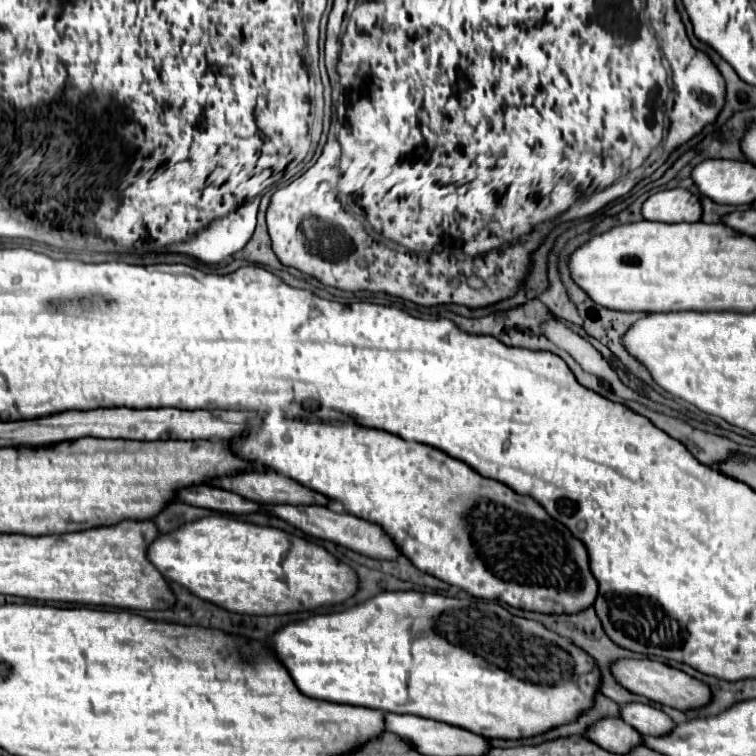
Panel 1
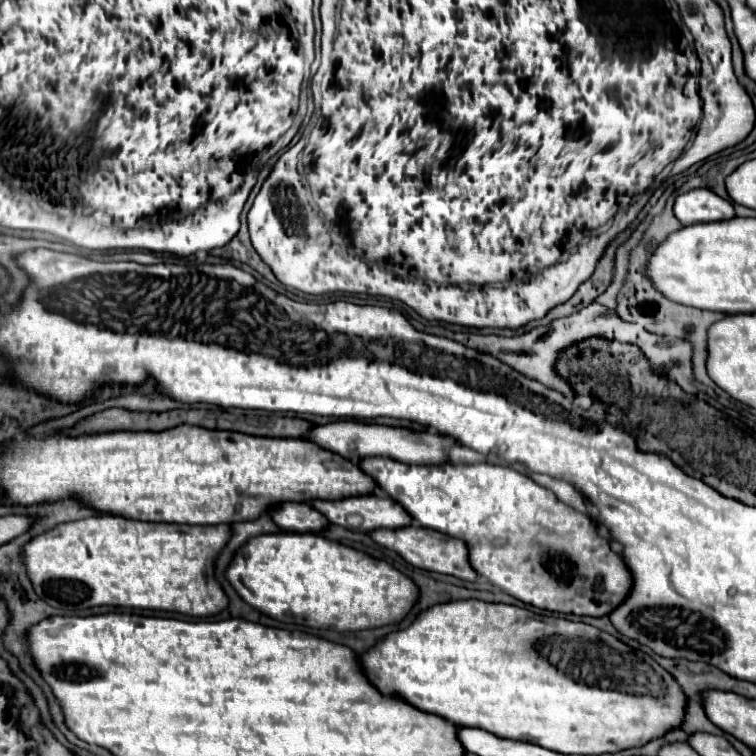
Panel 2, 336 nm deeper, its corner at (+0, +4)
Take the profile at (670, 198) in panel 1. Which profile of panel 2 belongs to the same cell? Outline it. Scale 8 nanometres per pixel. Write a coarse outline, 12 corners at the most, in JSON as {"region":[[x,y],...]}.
{"region":[[707,188],[677,196],[683,226],[735,216],[733,204]]}

